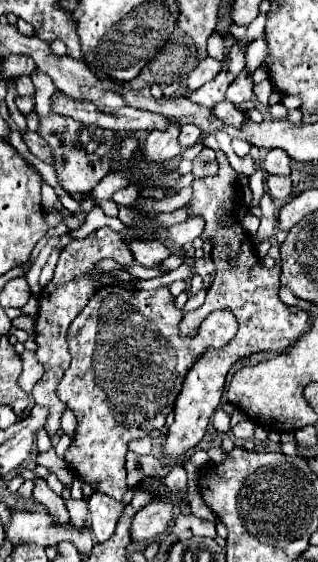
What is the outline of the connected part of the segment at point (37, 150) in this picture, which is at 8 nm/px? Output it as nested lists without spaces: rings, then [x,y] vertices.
[[[26,131],[26,133],[22,135],[22,139],[24,139],[24,143],[26,143],[26,147],[28,147],[28,151],[30,151],[32,155],[40,157],[40,159],[46,161],[46,163],[52,163],[50,147],[44,145],[44,139],[42,139],[38,133],[34,133],[34,131]]]

